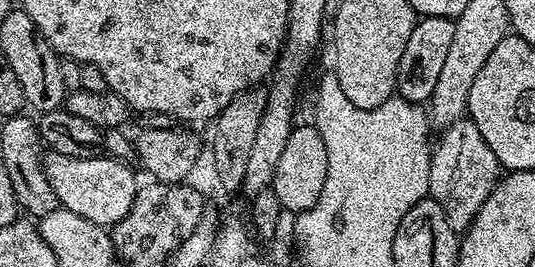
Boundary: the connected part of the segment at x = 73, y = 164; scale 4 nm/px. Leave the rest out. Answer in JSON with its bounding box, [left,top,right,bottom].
[43,153,139,228]

